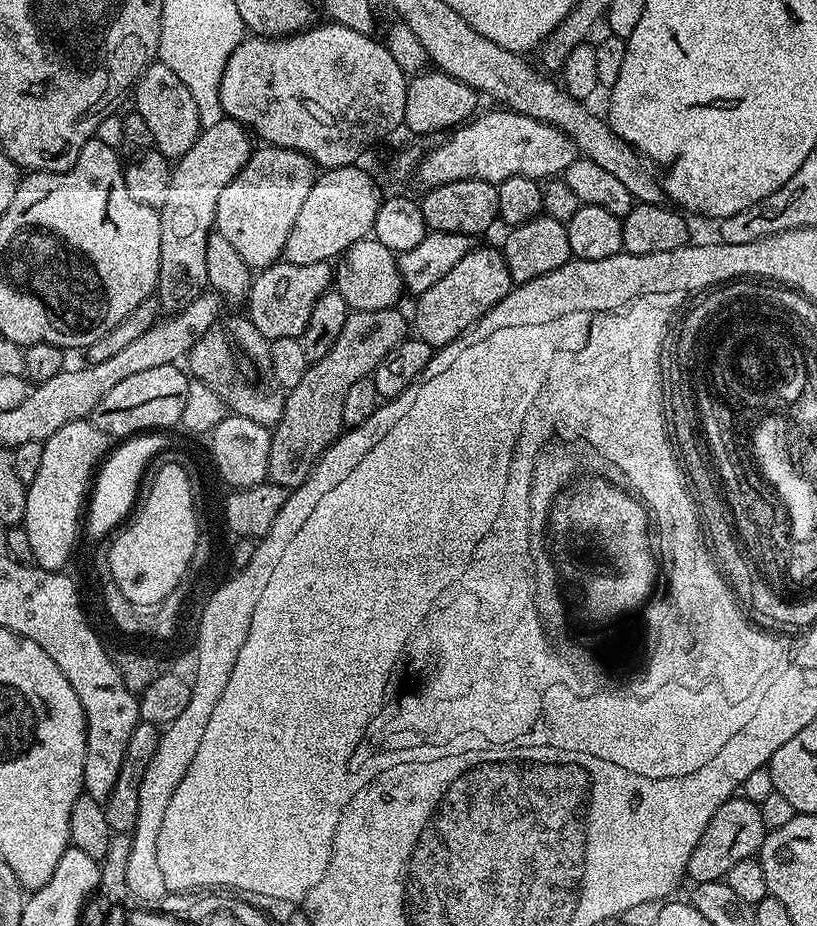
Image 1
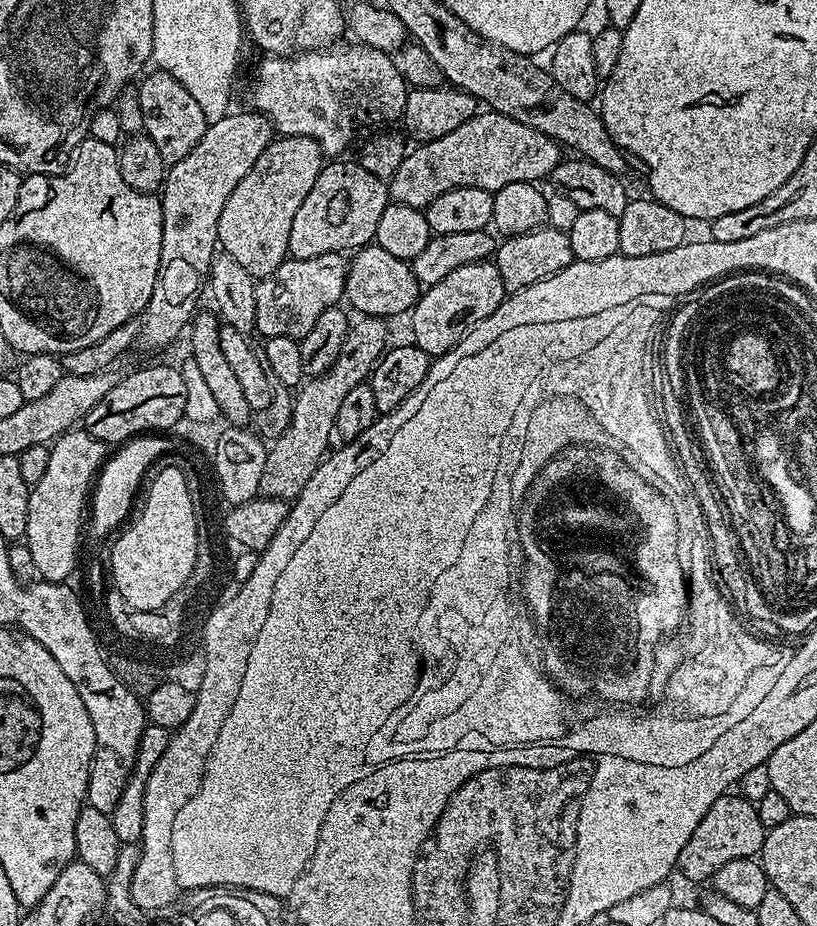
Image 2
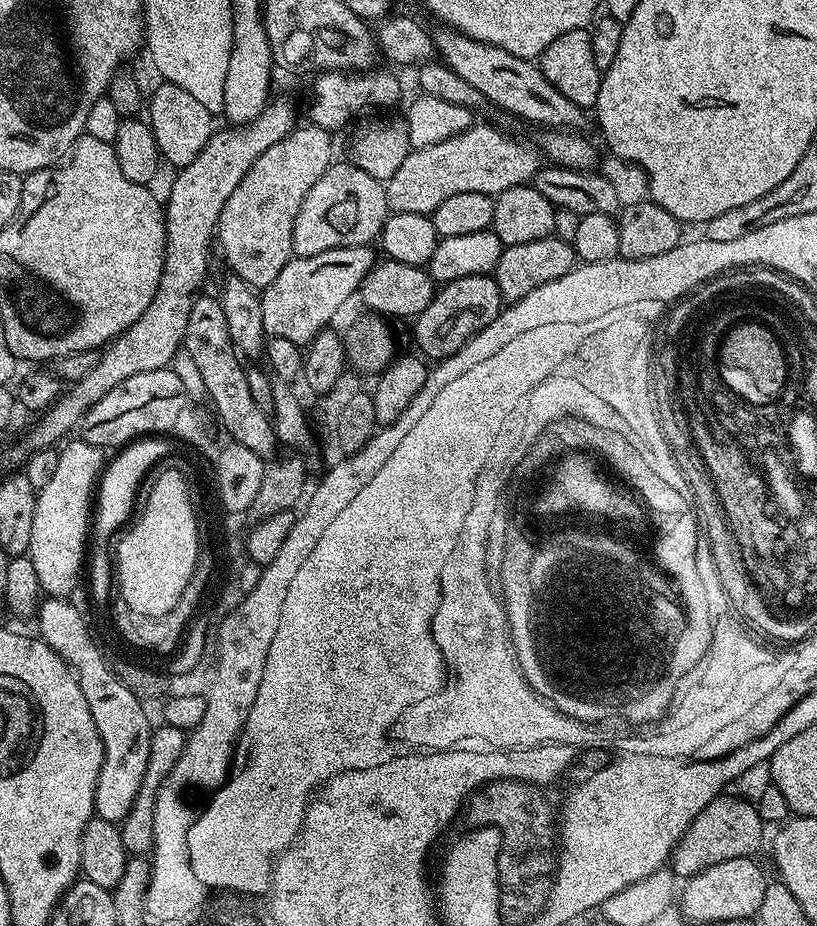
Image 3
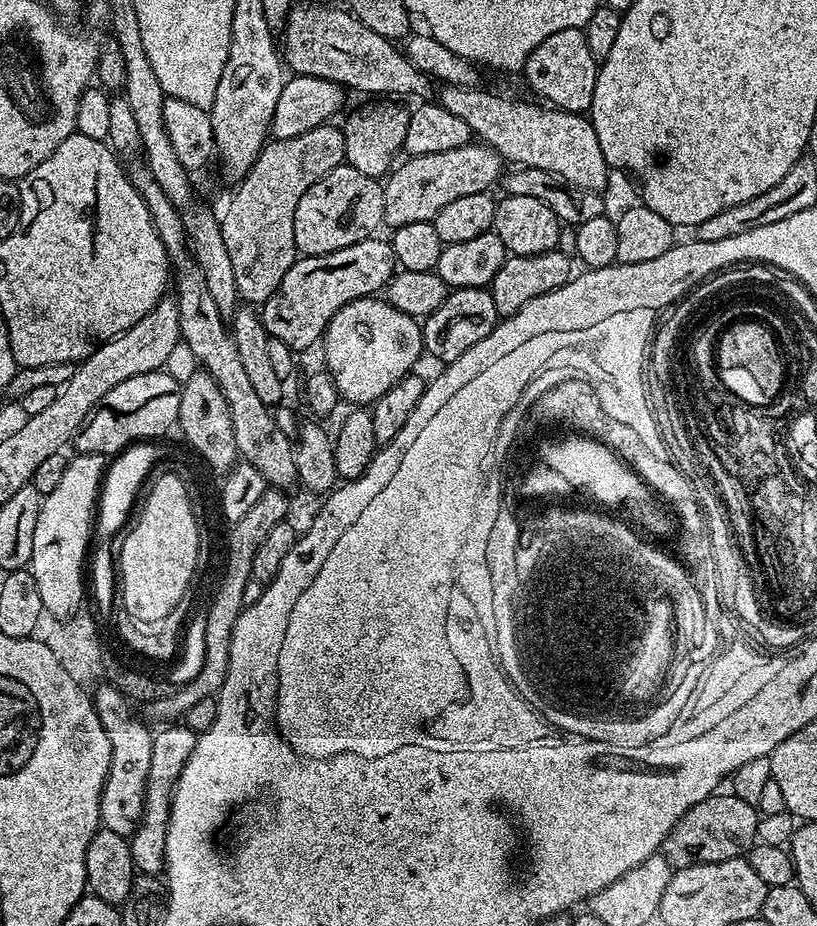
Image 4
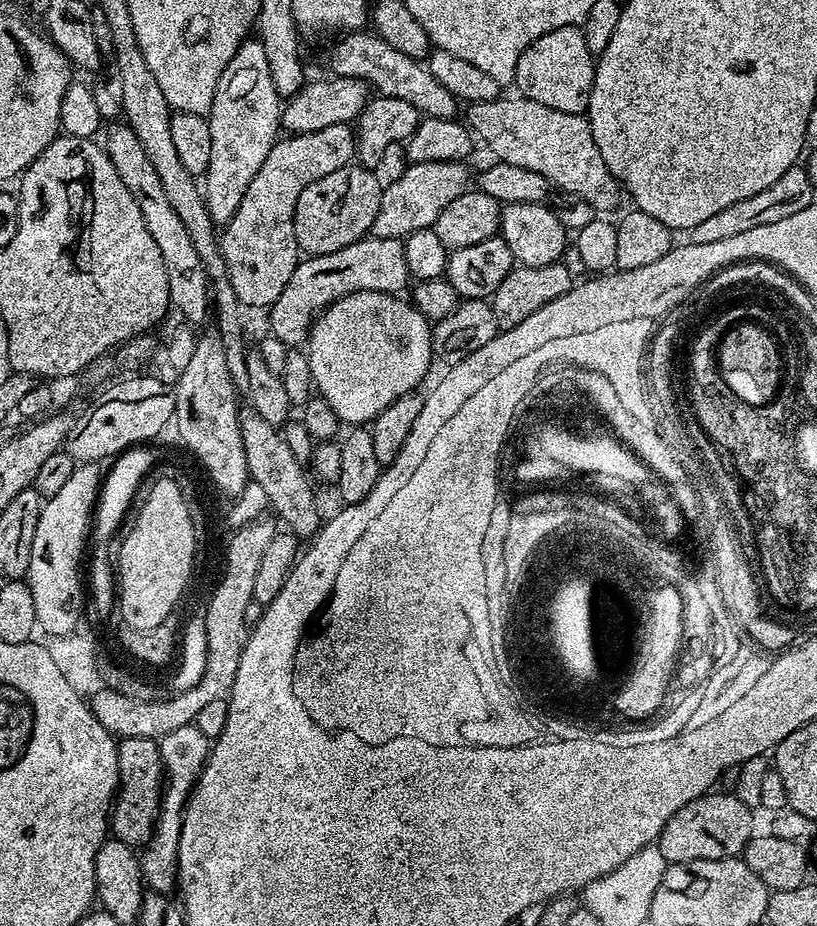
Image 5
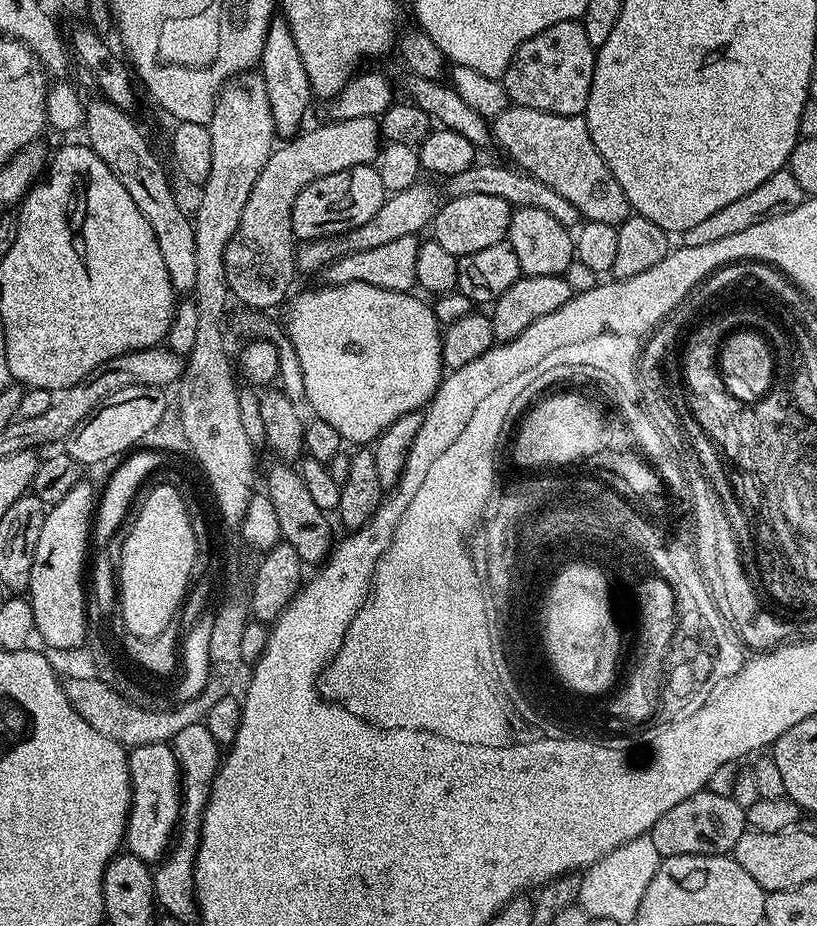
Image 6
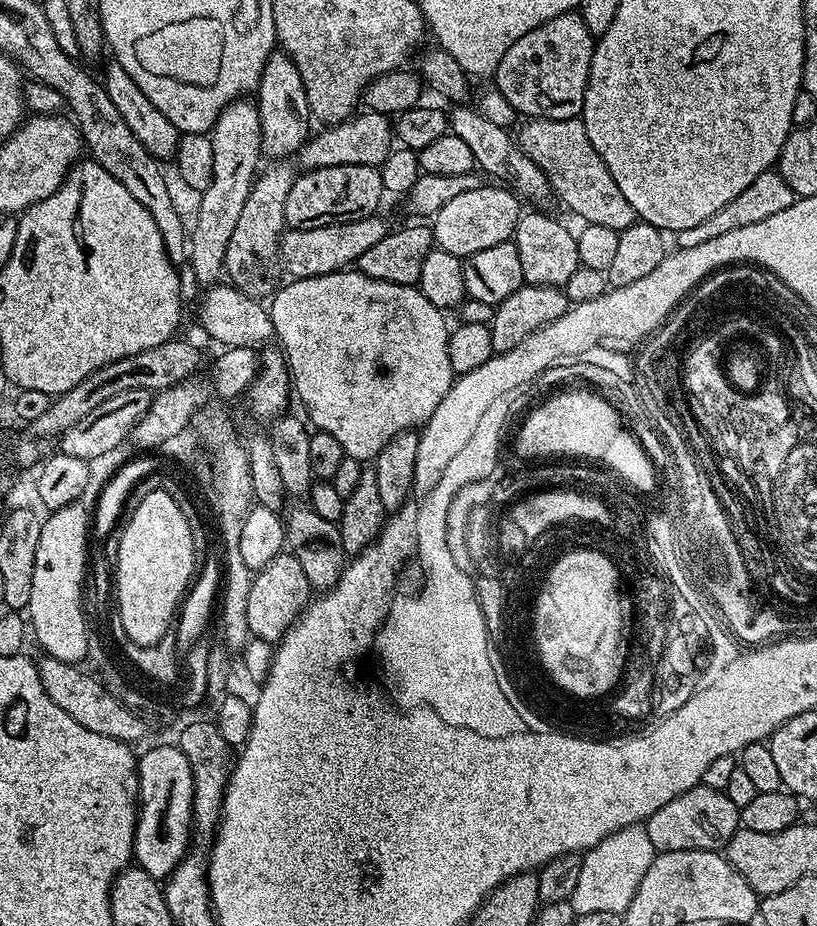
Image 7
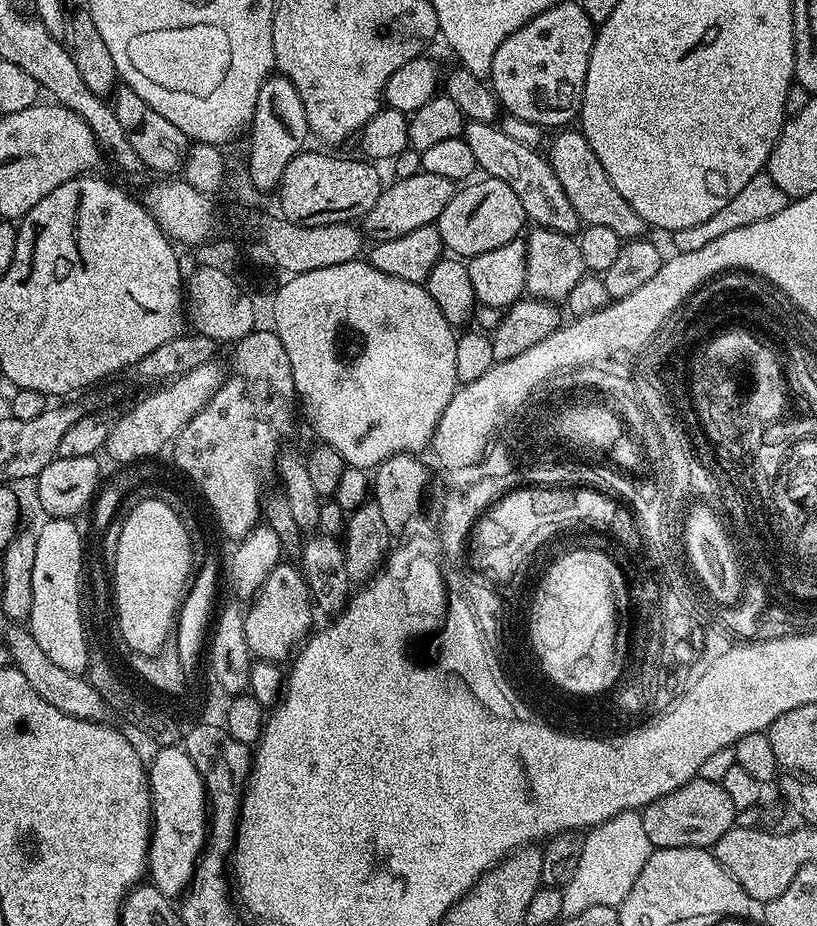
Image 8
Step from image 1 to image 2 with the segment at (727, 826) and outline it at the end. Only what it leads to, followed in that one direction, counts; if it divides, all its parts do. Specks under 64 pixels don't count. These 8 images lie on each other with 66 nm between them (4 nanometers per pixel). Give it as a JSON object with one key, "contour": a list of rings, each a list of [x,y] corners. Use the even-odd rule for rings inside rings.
{"contour":[[[739,794],[718,796],[712,801],[710,810],[706,810],[702,822],[698,822],[694,834],[690,834],[690,842],[682,846],[679,875],[684,875],[696,884],[703,880],[711,881],[718,870],[726,866],[726,862],[755,857],[764,844],[765,835],[766,829],[762,826],[762,818],[758,818],[758,810],[753,801],[746,800]]]}

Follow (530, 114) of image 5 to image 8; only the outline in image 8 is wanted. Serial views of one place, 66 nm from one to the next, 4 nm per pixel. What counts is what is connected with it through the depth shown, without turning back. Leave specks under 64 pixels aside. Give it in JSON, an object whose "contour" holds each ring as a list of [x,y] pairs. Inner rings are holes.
{"contour":[[[560,130],[546,148],[548,164],[558,174],[558,182],[562,182],[562,190],[566,190],[566,198],[570,198],[570,203],[574,205],[574,210],[578,210],[581,221],[585,225],[601,224],[610,226],[614,234],[618,234],[621,241],[635,240],[643,237],[646,231],[644,219],[614,190],[614,182],[606,178],[606,170],[602,170],[602,162],[598,162],[598,154],[590,146],[590,142],[584,137],[584,133],[579,130]]]}

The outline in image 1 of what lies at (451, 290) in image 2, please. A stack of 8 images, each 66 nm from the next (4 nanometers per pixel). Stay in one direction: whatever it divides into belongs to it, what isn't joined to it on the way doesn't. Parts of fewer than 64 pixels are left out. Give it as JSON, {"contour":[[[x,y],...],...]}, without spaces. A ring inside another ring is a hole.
{"contour":[[[473,247],[472,252],[462,258],[462,262],[450,269],[446,278],[438,278],[438,282],[434,282],[430,290],[419,293],[416,320],[414,316],[415,335],[433,350],[442,349],[450,342],[460,339],[463,332],[473,328],[489,310],[502,302],[502,298],[509,296],[513,288],[503,251],[499,247]]]}

